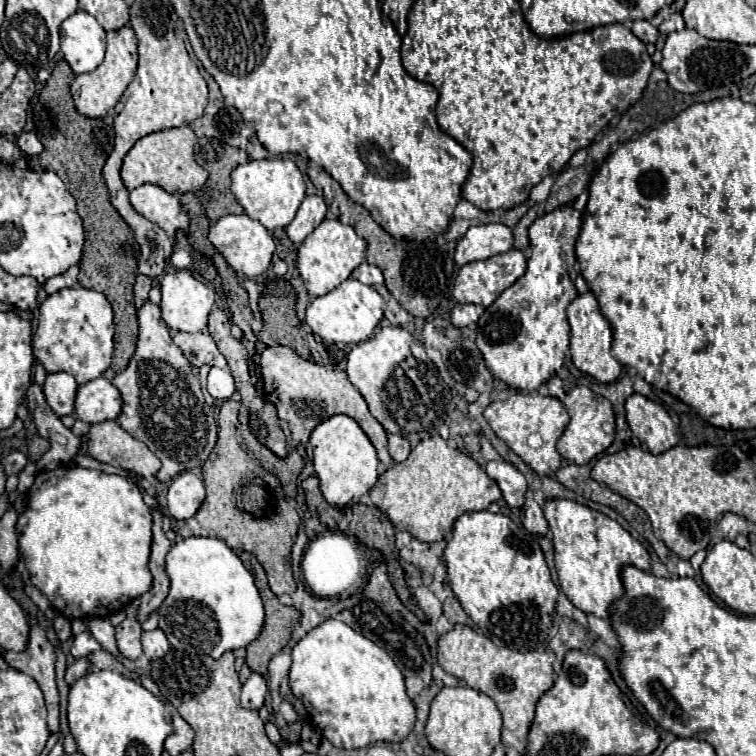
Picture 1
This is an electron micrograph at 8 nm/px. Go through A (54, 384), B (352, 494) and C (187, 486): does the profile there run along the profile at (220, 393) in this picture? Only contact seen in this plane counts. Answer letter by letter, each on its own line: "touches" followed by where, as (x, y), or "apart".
A: apart
B: apart
C: apart

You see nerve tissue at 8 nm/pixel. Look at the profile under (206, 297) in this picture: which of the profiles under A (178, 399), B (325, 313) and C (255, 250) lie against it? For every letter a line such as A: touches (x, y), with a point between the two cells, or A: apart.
A: touches (163, 319)
B: apart
C: apart

